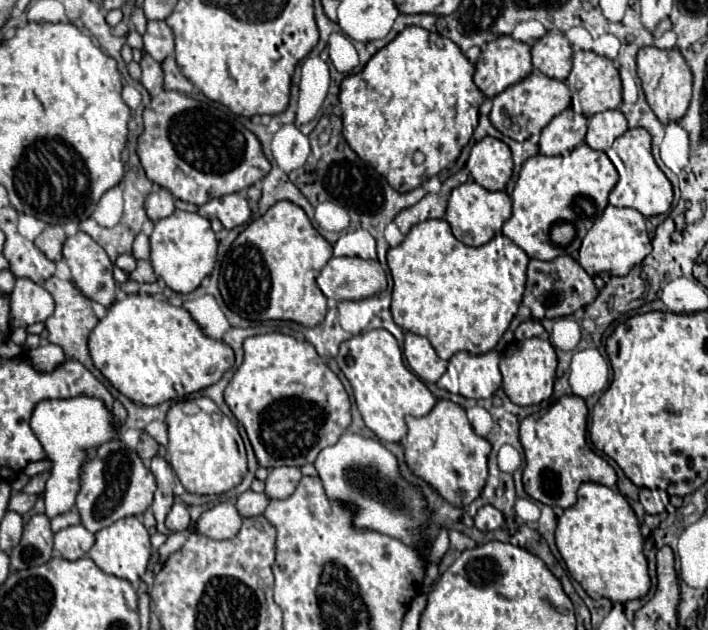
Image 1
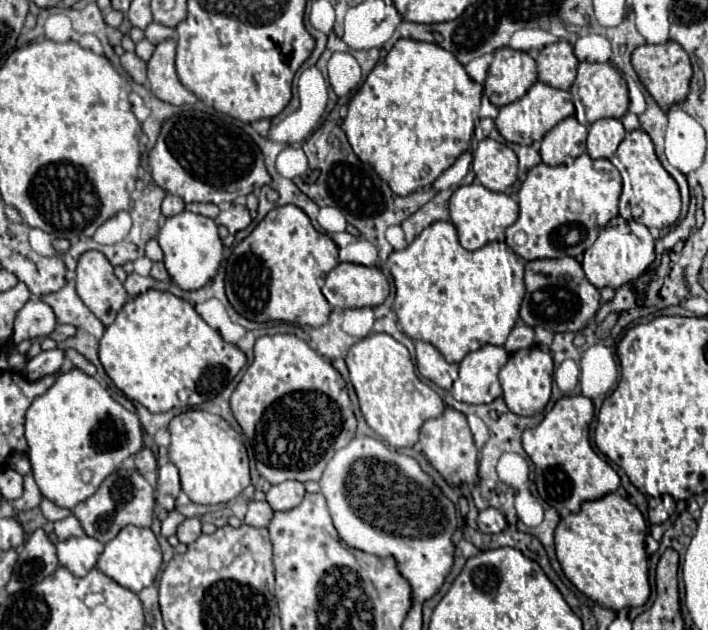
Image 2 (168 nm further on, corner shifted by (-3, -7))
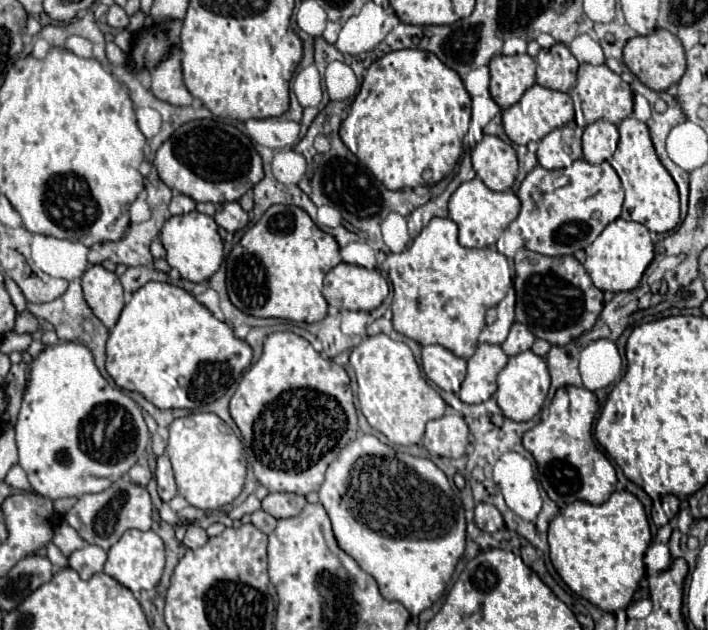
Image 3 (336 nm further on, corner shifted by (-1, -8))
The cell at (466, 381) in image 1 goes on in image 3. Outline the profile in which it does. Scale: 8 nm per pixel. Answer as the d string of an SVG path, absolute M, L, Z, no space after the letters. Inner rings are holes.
M481 344L467 360L467 376L457 397L467 404L479 404L489 400L497 392L497 374L507 366L507 354L501 346Z

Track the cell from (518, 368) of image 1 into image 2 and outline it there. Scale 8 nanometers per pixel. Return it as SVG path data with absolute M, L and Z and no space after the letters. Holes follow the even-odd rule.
M541 347L521 349L509 355L507 365L499 371L499 381L503 387L503 399L507 407L517 415L537 415L545 409L551 397L553 383L553 355Z

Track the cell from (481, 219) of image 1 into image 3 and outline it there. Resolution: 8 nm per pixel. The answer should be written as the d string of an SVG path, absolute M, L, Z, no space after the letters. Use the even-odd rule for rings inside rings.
M479 178L463 182L449 198L449 216L459 226L459 244L465 248L493 246L503 230L517 218L521 202L515 192L489 190Z

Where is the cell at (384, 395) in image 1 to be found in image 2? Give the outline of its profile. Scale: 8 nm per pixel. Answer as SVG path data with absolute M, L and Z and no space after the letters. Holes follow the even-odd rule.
M373 333L357 341L349 349L345 363L367 425L395 449L413 447L421 425L427 419L439 417L445 409L441 397L415 375L407 347L387 333Z

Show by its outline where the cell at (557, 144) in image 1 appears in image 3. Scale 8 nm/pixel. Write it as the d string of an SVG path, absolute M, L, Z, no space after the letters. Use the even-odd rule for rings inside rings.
M569 122L553 132L549 132L537 148L539 166L547 170L567 168L581 158L581 128L575 122Z

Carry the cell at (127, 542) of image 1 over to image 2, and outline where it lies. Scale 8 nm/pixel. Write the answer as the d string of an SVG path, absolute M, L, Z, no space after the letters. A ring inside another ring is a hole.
M127 525L125 529L119 531L119 535L115 539L111 539L99 561L97 561L97 569L103 571L107 577L111 577L113 581L117 581L119 585L131 589L133 593L139 593L143 587L149 587L159 569L161 569L161 547L157 543L157 537L153 535L151 529L141 529L141 527L135 527L135 525Z

